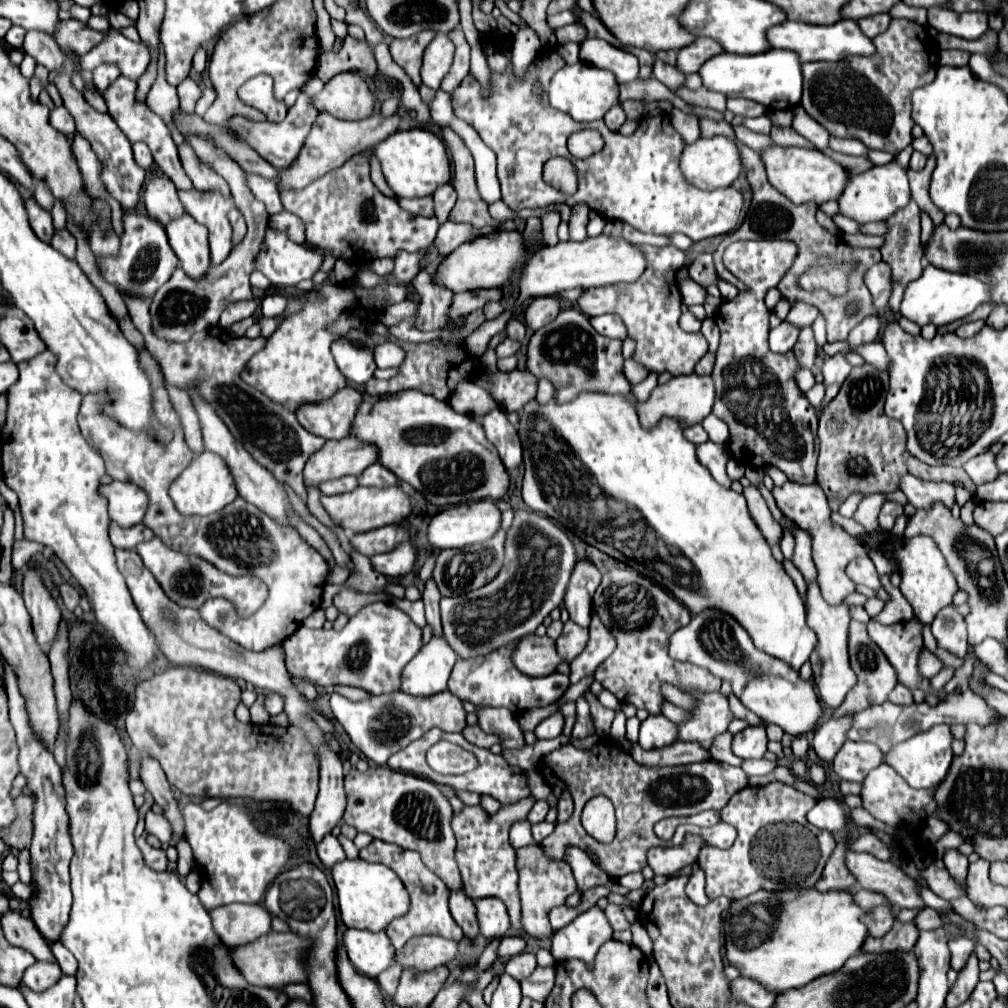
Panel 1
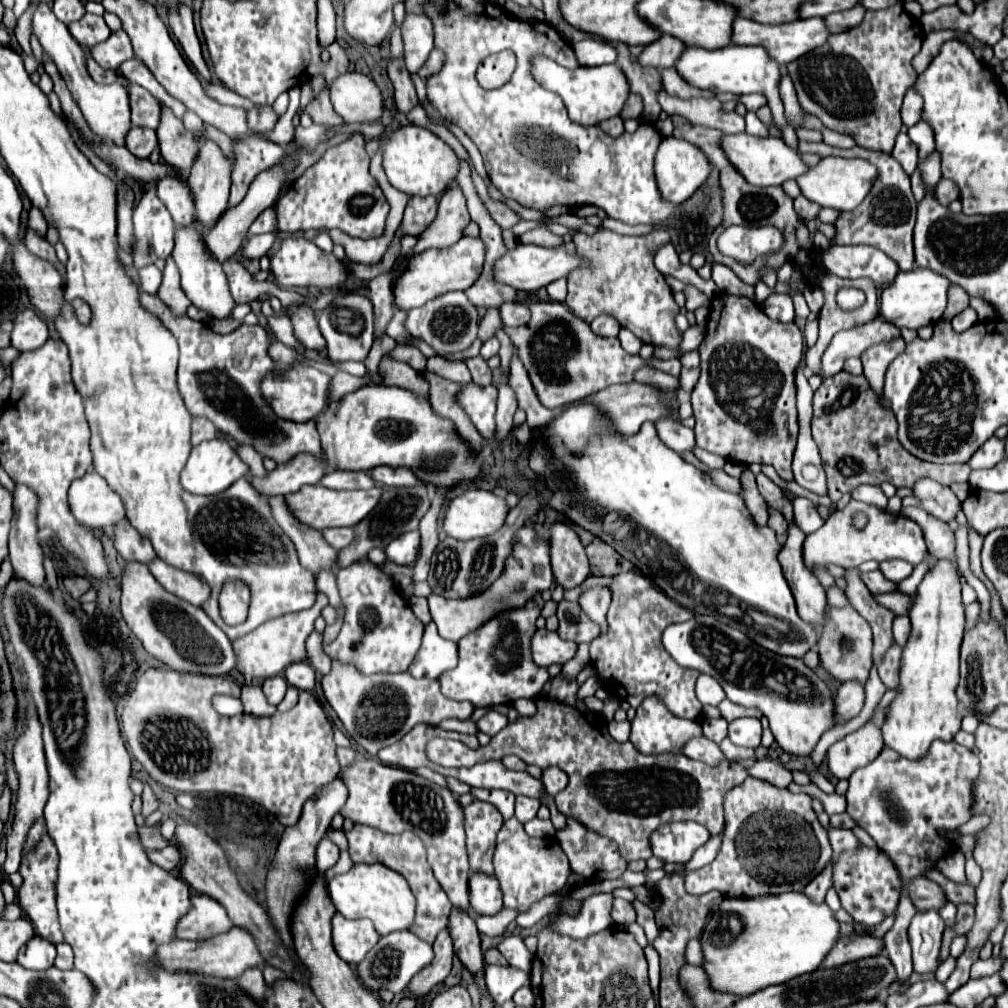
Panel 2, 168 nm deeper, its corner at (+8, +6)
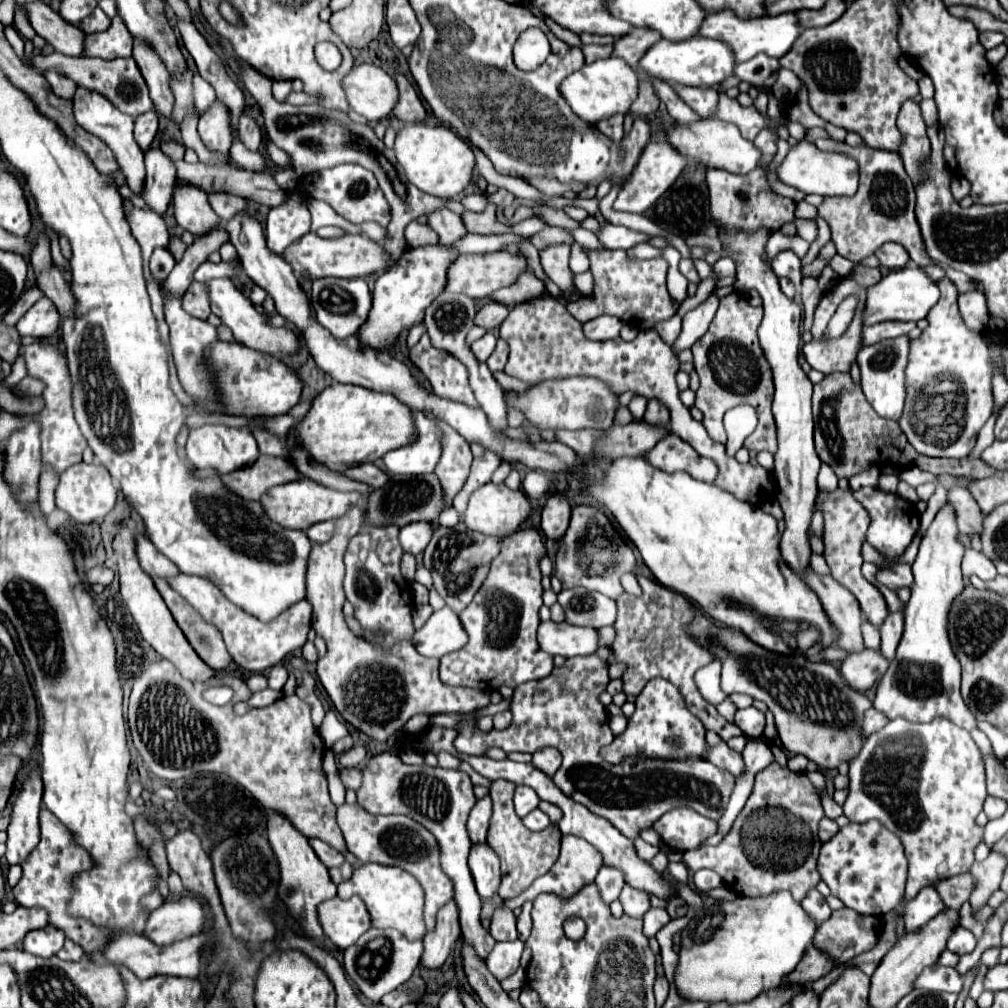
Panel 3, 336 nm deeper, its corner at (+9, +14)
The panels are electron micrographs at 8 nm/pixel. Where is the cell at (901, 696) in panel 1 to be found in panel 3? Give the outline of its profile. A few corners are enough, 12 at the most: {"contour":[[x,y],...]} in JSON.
{"contour":[[891,612],[881,632],[881,654],[893,662],[903,634],[901,612]]}

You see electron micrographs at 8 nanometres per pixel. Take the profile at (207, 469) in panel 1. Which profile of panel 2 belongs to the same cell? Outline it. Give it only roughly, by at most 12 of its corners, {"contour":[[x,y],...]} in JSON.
{"contour":[[224,440],[192,448],[182,486],[220,494],[248,474]]}

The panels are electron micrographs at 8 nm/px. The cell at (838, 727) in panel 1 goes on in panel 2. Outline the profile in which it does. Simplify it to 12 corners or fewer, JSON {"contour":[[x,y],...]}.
{"contour":[[844,682],[836,694],[836,724],[858,716],[864,684]]}

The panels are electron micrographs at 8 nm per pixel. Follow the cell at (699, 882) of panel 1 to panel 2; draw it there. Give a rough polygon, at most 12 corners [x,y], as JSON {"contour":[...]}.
{"contour":[[722,834],[710,840],[694,852],[686,870],[706,866],[716,858],[722,842]]}

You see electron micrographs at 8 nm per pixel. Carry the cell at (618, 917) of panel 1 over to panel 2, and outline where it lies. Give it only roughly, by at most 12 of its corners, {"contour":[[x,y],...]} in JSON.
{"contour":[[616,898],[612,918],[616,924],[636,922],[632,902]]}

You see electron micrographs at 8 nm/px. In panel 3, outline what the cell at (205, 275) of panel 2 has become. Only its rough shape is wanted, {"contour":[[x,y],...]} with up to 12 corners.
{"contour":[[231,278],[207,282],[211,312],[233,336],[281,356],[299,342],[267,326]]}

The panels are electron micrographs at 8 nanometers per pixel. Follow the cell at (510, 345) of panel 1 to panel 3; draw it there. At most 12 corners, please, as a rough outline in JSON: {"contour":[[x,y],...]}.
{"contour":[[487,332],[471,344],[479,362],[491,356],[497,342],[495,334]]}

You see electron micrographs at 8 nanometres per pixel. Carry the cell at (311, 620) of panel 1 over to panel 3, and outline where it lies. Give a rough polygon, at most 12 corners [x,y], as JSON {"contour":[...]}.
{"contour":[[207,578],[167,584],[221,630],[233,662],[265,672],[303,648],[307,600],[271,622],[245,614]]}

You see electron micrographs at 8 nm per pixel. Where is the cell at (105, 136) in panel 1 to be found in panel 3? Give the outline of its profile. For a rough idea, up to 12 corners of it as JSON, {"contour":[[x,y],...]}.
{"contour":[[167,248],[153,250],[149,270],[153,278],[165,280],[175,266]]}

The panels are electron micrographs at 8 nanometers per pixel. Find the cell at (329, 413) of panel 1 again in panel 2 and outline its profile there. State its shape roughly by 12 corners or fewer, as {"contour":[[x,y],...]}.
{"contour":[[310,366],[260,382],[274,414],[306,422],[326,406],[330,376]]}

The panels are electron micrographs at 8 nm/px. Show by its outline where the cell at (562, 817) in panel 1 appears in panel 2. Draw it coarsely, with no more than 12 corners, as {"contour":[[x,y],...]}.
{"contour":[[546,768],[542,784],[550,796],[564,790],[568,782],[560,768]]}

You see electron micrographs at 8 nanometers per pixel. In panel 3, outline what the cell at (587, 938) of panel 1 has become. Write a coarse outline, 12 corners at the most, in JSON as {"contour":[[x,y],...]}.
{"contour":[[601,866],[595,884],[611,904],[625,886],[623,874]]}

